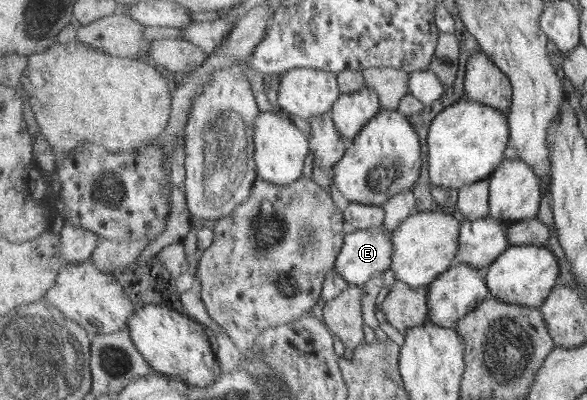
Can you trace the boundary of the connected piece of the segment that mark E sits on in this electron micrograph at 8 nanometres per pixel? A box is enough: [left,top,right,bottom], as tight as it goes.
[334,224,394,286]

